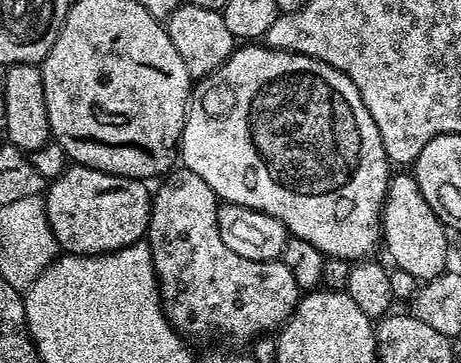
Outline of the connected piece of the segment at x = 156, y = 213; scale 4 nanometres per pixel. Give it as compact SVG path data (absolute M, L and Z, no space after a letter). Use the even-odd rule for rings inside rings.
M182 166L171 171L159 184L162 185L153 193L150 206L148 243L154 272L158 275L162 310L170 319L170 325L182 334L219 332L222 336L246 342L281 329L300 299L300 289L296 278L292 278L292 270L284 266L281 259L252 262L252 258L240 258L240 254L224 246L224 238L220 238L218 229L218 195L200 174L192 174L192 170Z

